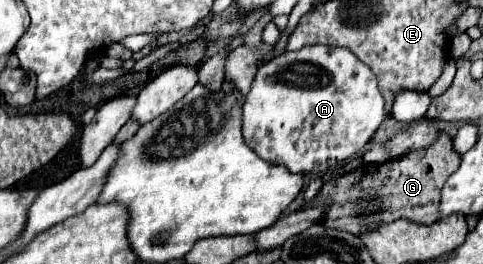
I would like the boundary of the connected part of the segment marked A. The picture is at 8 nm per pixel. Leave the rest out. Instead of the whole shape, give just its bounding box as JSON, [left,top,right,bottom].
[243,45,387,173]

